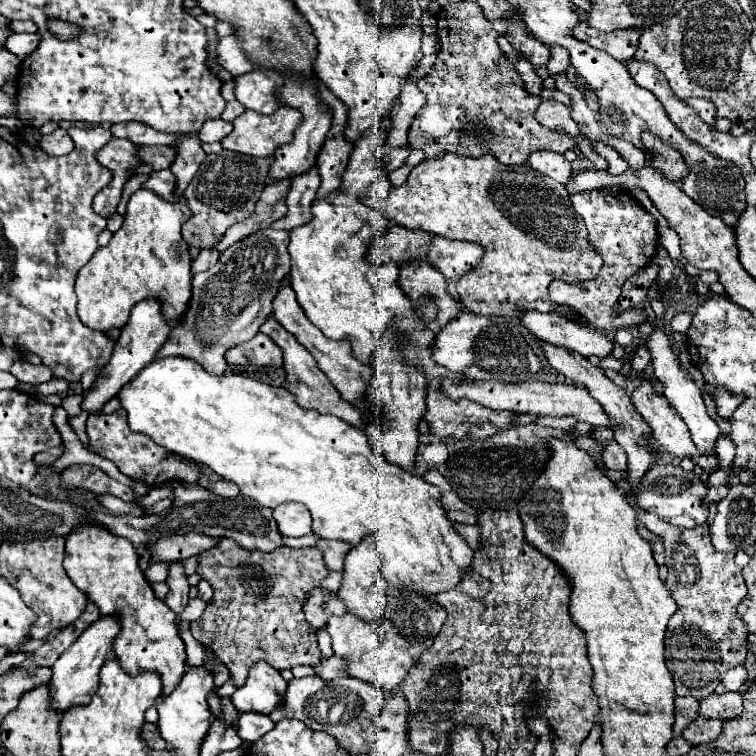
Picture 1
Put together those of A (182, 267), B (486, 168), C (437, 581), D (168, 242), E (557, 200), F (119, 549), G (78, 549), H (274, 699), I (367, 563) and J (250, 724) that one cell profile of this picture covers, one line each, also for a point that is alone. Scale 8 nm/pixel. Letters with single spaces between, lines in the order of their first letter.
A D
B E
C
F G
H
I
J

